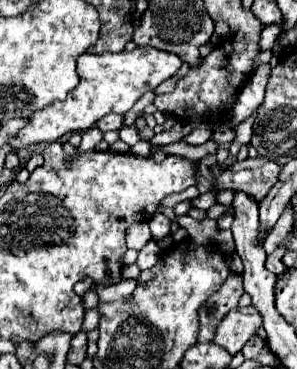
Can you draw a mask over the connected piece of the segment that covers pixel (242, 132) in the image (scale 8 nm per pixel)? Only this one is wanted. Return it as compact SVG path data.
M257 112L253 113L251 117L243 121L242 123L238 124L233 128L236 137L234 138L233 142L231 143L229 148L230 155L235 158L241 148L242 144L247 144L250 142L252 136L252 129L253 123L257 118Z

